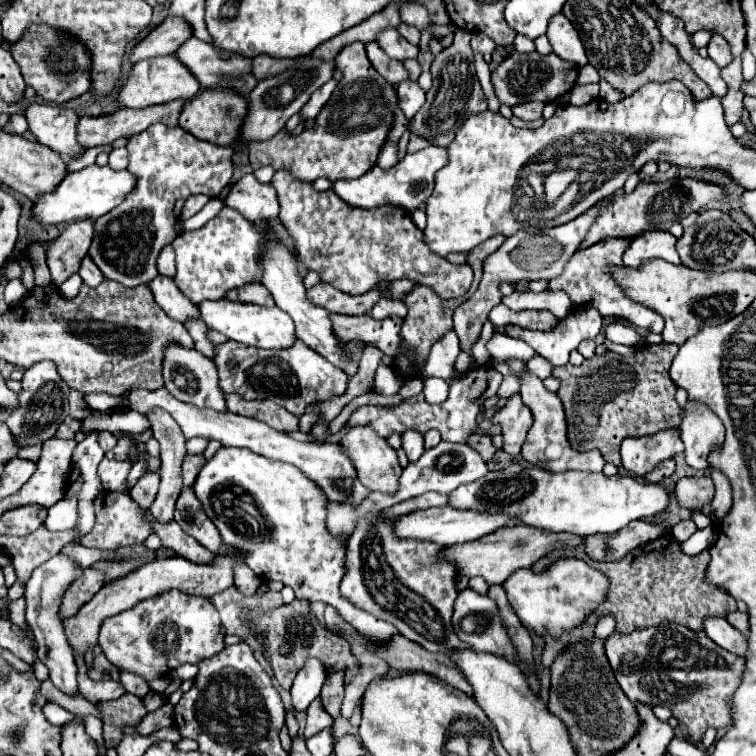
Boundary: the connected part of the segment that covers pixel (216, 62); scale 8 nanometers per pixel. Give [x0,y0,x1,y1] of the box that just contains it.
[176,37,252,87]

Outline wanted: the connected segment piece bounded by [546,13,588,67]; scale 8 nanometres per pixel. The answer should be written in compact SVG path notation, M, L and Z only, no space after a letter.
M558 13L550 19L546 35L550 39L554 53L560 59L572 61L578 67L584 67L588 63L588 57L586 57L586 51L584 51L584 45L580 41L578 31L574 29L574 25L562 13Z

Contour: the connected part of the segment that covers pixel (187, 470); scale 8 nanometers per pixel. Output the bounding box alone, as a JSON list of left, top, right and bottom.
[182,455,206,485]

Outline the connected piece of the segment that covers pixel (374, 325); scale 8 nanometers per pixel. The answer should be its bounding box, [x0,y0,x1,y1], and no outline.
[330,315,400,357]

